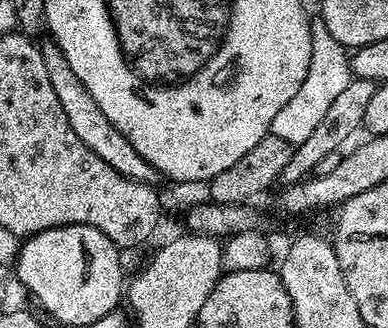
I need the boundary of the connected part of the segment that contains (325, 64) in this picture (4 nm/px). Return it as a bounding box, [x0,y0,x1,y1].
[270,20,351,147]

